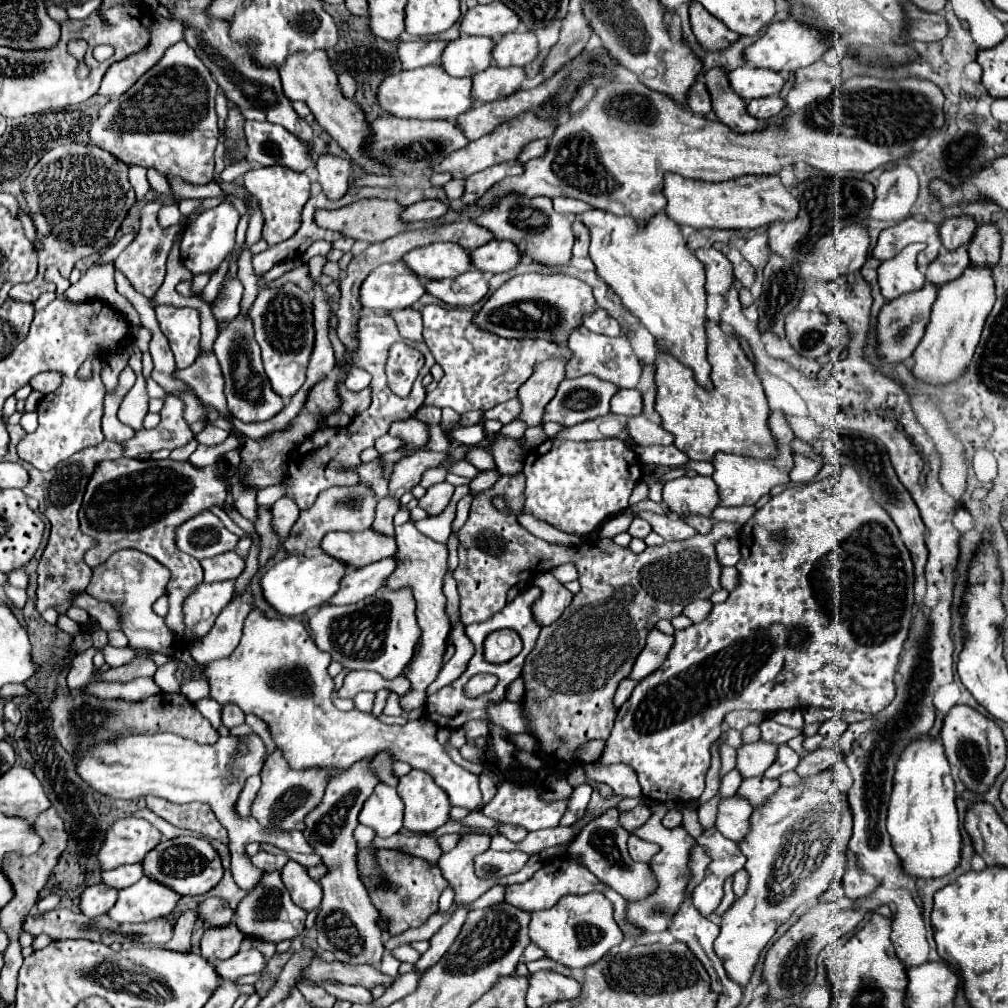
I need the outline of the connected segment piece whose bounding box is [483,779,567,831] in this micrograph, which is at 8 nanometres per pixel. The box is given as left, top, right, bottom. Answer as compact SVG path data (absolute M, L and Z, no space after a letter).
M505 779L497 789L497 795L483 809L483 813L495 821L523 825L529 831L557 827L565 813L567 801L545 803L539 799L535 787L517 785Z

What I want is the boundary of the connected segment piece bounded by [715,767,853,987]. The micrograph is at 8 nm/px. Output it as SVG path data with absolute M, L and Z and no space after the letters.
M835 767L825 769L815 777L805 777L801 785L779 787L777 793L771 795L769 801L765 801L765 805L753 807L751 829L747 837L737 843L737 847L747 857L745 869L749 873L749 885L745 895L735 899L733 905L727 909L727 913L721 915L721 933L715 939L715 953L721 957L727 975L733 981L737 981L741 987L745 987L745 983L749 981L761 949L775 935L777 927L783 925L799 905L813 901L821 893L825 893L835 877L835 871L839 873L839 877L843 875L847 863L847 843L851 839L853 815L849 809L847 793L837 789L833 773Z

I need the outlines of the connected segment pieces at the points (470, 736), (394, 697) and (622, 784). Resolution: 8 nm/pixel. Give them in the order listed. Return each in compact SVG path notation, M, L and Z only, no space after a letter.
M471 720L463 726L467 742L474 744L475 739L489 734L488 722L482 720Z
M389 693L389 697L387 697L387 705L385 705L385 709L383 709L383 715L403 715L405 711L403 711L403 707L399 705L399 695L397 693Z
M587 763L583 765L587 779L609 785L617 795L625 797L641 797L641 785L635 777L635 769L629 765L603 765L603 763Z

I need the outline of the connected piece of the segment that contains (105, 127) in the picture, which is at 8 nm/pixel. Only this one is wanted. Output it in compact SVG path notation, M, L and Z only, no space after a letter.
M179 41L171 45L159 63L141 75L139 81L123 93L123 97L115 97L101 107L97 119L91 121L89 139L127 165L141 165L145 169L155 167L161 175L179 175L189 183L209 183L213 181L213 153L219 137L215 93L217 81L213 75L207 71L203 61L199 61L197 53L185 41Z

